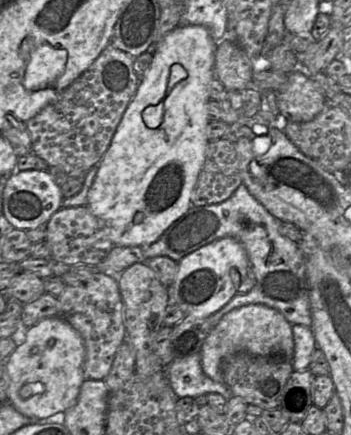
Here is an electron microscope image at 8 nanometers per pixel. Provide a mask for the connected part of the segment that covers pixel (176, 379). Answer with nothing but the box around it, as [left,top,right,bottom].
[167,352,233,400]

